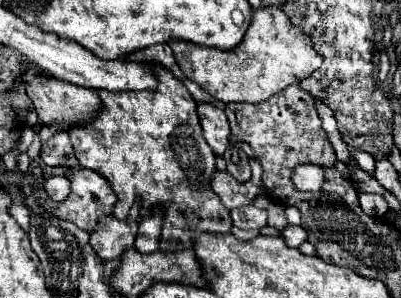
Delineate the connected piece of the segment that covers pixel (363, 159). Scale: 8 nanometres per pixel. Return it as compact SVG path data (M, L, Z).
M351 147L349 148L349 151L358 162L358 165L361 167L361 169L372 175L376 164L376 160L374 160L373 156L367 152L360 151Z

